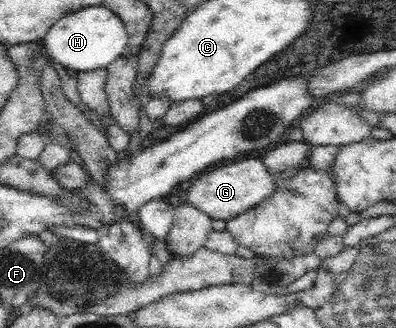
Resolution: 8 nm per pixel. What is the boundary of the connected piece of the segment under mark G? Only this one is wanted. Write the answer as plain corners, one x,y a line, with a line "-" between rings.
243,160
228,164
195,180
187,188
187,203
209,215
212,220
228,221
269,198
275,190
274,177
262,164
262,160

